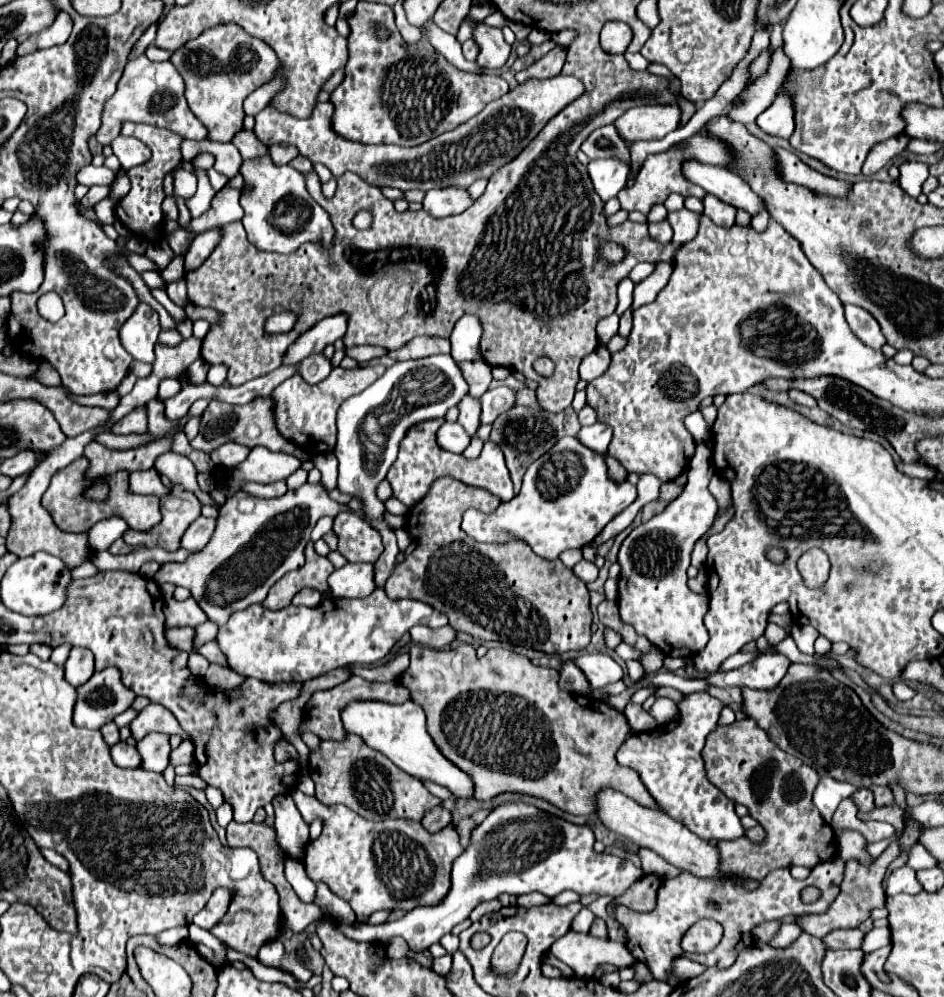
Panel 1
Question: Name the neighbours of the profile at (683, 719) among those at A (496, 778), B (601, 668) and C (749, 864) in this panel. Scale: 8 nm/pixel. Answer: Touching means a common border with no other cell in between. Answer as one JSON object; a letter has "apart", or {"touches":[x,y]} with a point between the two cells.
{"A":{"touches":[637,774]},"B":"apart","C":{"touches":[706,772]}}

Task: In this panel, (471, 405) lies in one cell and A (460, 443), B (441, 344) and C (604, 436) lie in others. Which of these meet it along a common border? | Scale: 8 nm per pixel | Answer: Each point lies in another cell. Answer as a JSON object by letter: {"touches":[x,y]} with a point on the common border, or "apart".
{"A":{"touches":[464,429]},"B":"apart","C":"apart"}

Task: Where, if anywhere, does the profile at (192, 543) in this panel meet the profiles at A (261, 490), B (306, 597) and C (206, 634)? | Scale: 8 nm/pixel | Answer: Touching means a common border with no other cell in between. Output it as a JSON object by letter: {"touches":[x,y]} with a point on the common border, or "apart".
{"A":"apart","B":"apart","C":"apart"}

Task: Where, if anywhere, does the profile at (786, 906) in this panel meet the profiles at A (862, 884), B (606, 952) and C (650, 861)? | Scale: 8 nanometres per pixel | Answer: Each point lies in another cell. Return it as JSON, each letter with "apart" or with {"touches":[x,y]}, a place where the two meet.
{"A":{"touches":[840,884]},"B":{"touches":[630,951]},"C":{"touches":[673,877]}}

